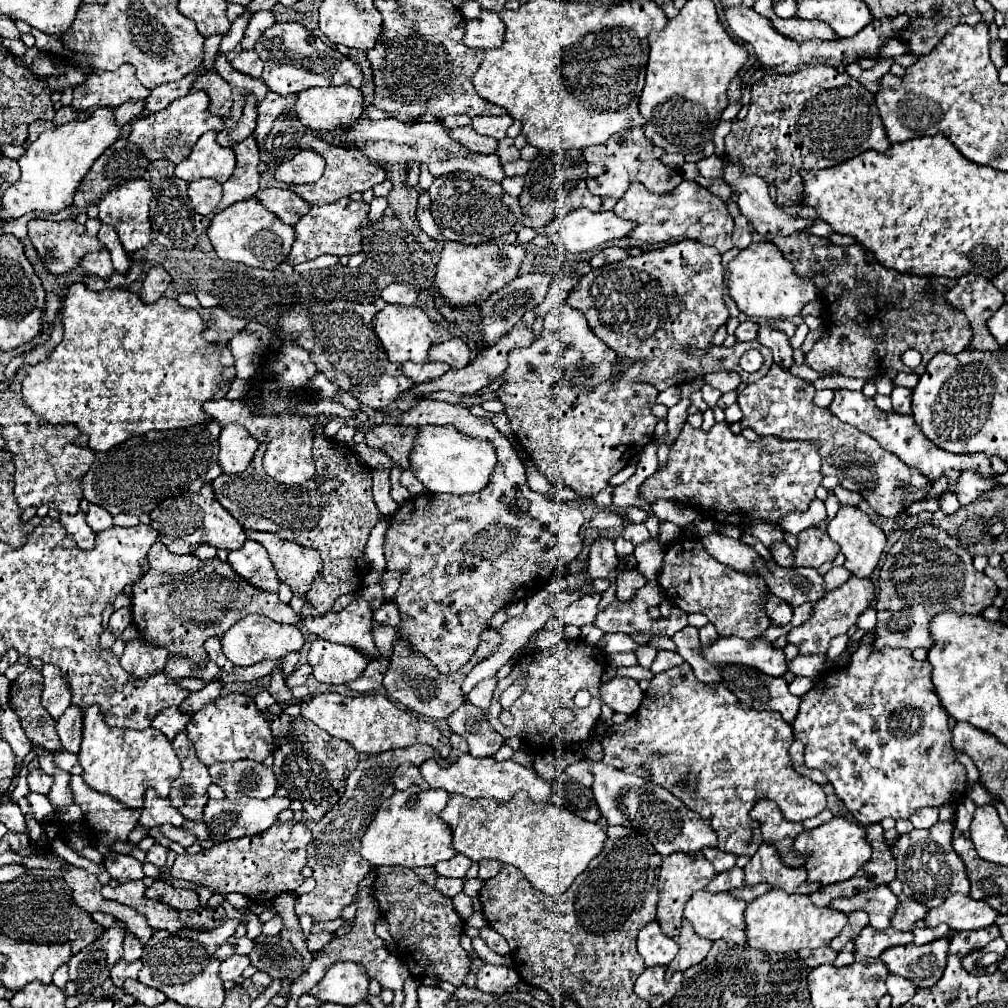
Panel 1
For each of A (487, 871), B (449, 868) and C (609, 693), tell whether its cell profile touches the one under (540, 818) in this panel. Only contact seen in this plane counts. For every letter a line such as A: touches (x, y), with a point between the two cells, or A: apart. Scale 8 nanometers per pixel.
A: touches (491, 859)
B: touches (465, 855)
C: apart

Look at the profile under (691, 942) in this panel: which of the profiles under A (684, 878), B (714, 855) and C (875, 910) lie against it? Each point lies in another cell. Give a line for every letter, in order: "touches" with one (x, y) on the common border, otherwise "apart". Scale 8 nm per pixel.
A: touches (680, 928)
B: apart
C: apart

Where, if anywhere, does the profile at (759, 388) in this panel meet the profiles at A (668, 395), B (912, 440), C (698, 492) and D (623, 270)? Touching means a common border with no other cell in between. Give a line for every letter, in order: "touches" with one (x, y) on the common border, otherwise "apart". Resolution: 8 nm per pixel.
A: apart
B: touches (880, 445)
C: touches (801, 441)
D: touches (763, 376)

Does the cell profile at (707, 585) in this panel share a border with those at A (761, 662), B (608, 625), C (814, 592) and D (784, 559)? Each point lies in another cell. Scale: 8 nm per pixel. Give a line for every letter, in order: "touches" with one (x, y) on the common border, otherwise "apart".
A: touches (739, 637)
B: touches (662, 588)
C: touches (766, 583)
D: apart

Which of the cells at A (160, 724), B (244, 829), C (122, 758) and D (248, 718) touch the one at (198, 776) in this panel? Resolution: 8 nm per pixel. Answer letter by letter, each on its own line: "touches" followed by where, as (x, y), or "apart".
A: touches (177, 734)
B: touches (203, 810)
C: touches (180, 766)
D: touches (195, 750)

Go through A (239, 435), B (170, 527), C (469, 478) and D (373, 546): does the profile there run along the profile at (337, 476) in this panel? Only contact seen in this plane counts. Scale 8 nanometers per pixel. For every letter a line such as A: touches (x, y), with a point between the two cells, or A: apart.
A: touches (246, 467)
B: touches (226, 509)
C: apart
D: touches (366, 543)

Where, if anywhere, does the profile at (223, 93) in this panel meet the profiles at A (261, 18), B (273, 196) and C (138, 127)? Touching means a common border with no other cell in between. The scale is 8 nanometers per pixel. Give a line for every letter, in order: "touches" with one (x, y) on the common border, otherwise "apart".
A: apart
B: apart
C: touches (208, 103)

